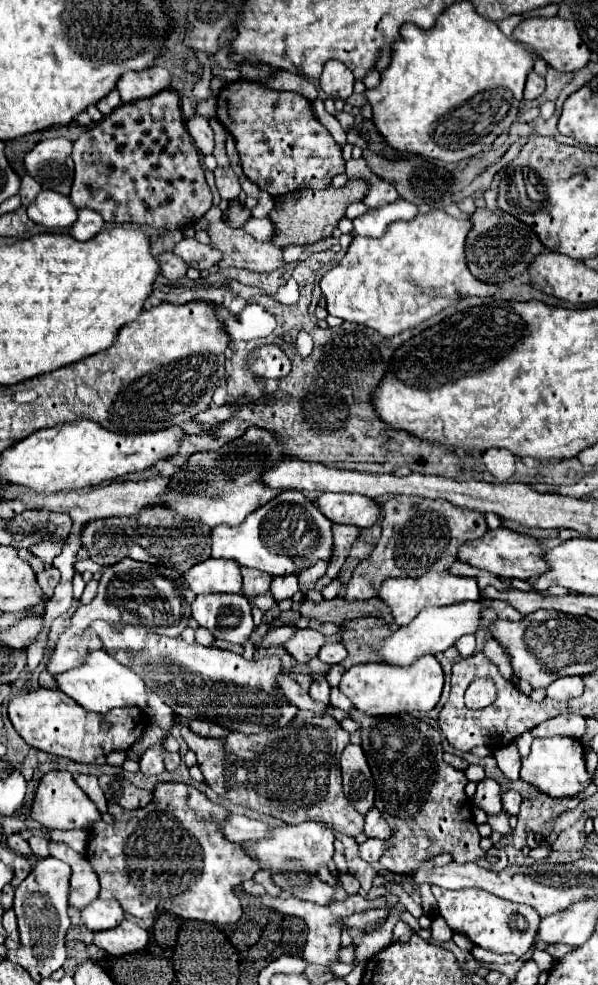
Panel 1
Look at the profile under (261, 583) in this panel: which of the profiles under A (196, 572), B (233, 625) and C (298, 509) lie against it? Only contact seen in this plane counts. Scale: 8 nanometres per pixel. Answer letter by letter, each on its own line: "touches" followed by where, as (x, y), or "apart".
A: touches (241, 579)
B: touches (246, 597)
C: touches (257, 570)

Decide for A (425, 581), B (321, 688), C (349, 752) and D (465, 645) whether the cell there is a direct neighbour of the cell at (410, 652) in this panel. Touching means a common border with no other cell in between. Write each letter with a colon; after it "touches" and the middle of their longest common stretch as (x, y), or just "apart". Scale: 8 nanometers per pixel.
A: touches (437, 605)
B: apart
C: apart
D: touches (461, 636)

